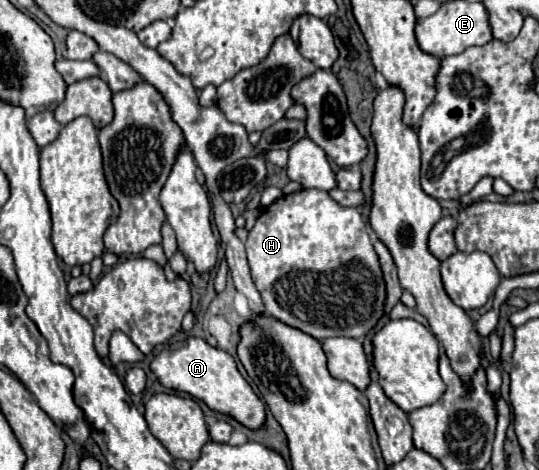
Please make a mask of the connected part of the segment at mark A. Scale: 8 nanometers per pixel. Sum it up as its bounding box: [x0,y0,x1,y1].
[150,336,266,430]

